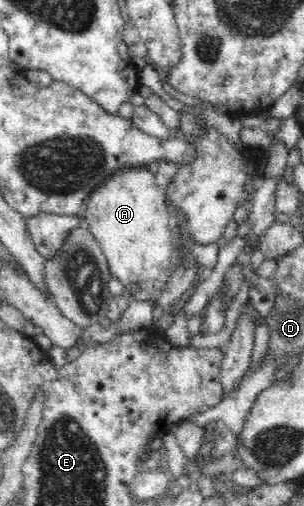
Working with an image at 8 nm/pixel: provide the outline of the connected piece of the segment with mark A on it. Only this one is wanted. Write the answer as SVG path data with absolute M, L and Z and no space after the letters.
M132 167L121 170L120 172L115 172L108 179L104 181L103 185L99 185L89 196L82 211L82 217L87 220L89 223L89 230L93 233L94 239L97 241L97 244L101 247L104 257L108 262L108 267L112 277L117 278L120 281L123 292L130 294L135 301L148 301L155 295L157 291L162 289L168 280L169 276L172 276L173 267L173 258L175 258L175 244L173 244L173 233L171 233L171 219L170 212L166 207L166 202L164 201L165 195L164 192L159 189L157 182L155 181L155 171L154 167Z

